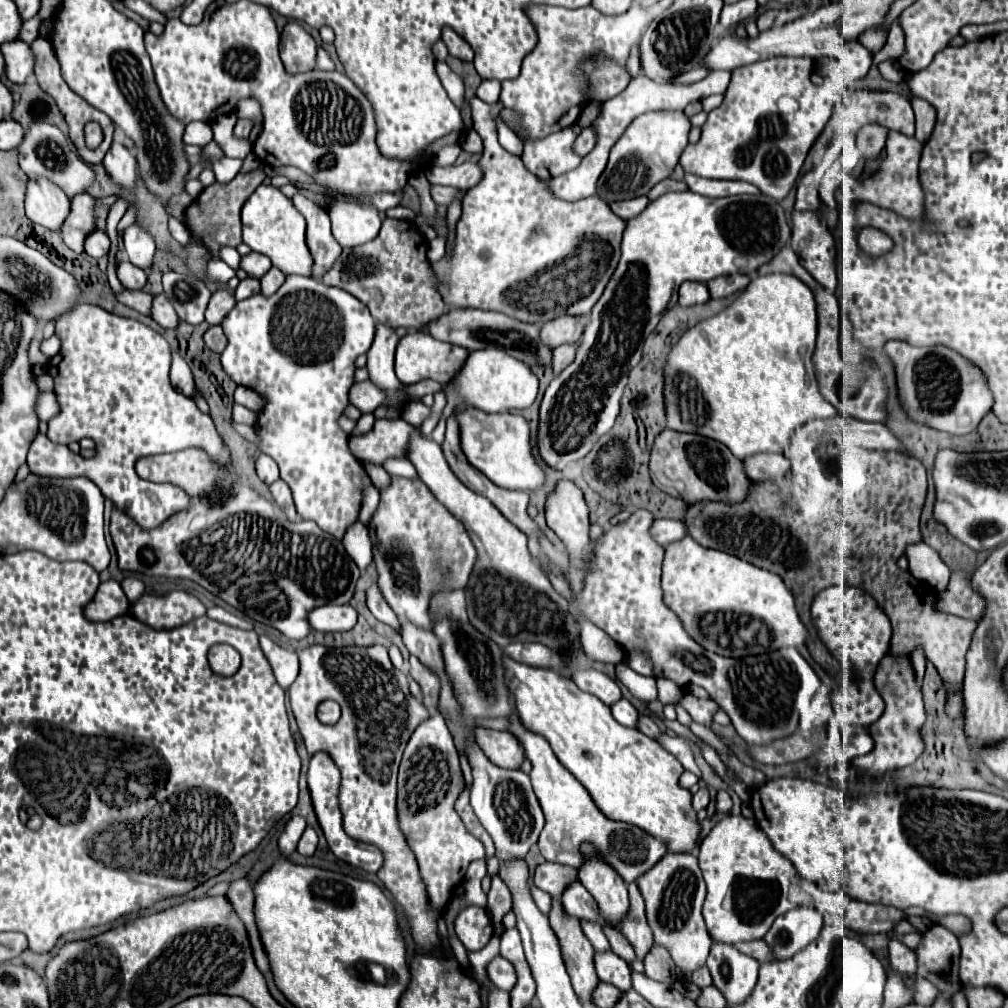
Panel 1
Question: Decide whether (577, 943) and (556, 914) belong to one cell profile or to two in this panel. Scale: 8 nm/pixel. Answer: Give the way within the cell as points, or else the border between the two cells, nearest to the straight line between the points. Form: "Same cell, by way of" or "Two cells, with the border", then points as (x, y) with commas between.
Same cell, by way of (567, 926)

